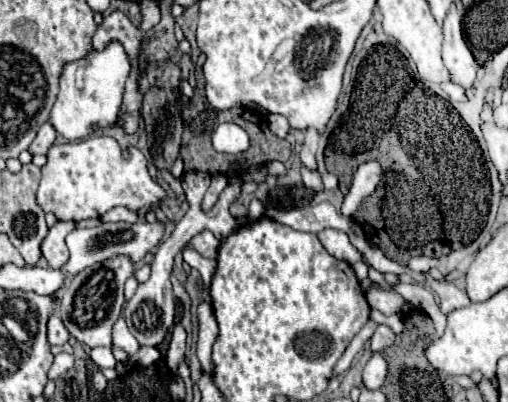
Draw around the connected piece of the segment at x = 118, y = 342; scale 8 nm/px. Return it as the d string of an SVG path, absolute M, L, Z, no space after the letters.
M122 308L120 318L116 320L116 324L112 328L112 346L114 348L122 348L128 356L134 354L134 352L138 352L138 348L140 348L138 340L132 336L132 332L128 330L128 326L124 322L124 308Z

